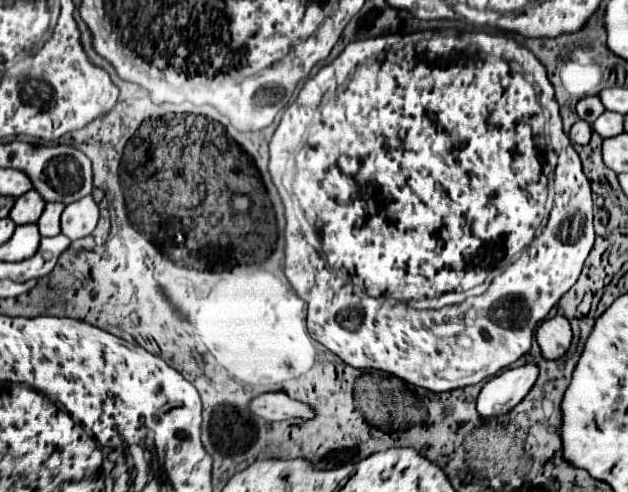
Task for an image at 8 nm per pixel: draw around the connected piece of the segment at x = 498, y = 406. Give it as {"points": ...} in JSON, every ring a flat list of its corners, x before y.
{"points":[[526,363,514,369,504,369,498,377,490,379,478,397,478,413,482,417,494,417,508,413,522,397,532,389,538,379,538,367]]}

